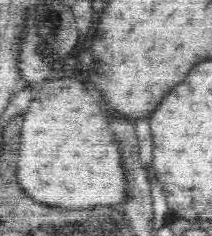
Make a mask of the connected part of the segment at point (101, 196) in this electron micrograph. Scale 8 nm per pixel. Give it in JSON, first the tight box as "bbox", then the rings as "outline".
{"bbox":[17,77,126,209],"outline":[[[62,77],[54,80],[46,79],[37,87],[34,100],[22,119],[22,137],[20,137],[20,151],[17,158],[17,183],[28,196],[41,204],[64,207],[66,209],[88,209],[88,207],[98,207],[98,205],[114,205],[120,207],[126,201],[126,179],[124,179],[124,167],[122,167],[122,155],[120,155],[120,145],[114,139],[114,133],[108,129],[108,119],[104,109],[100,109],[102,104],[94,93],[90,85],[78,82],[75,77]]]}

